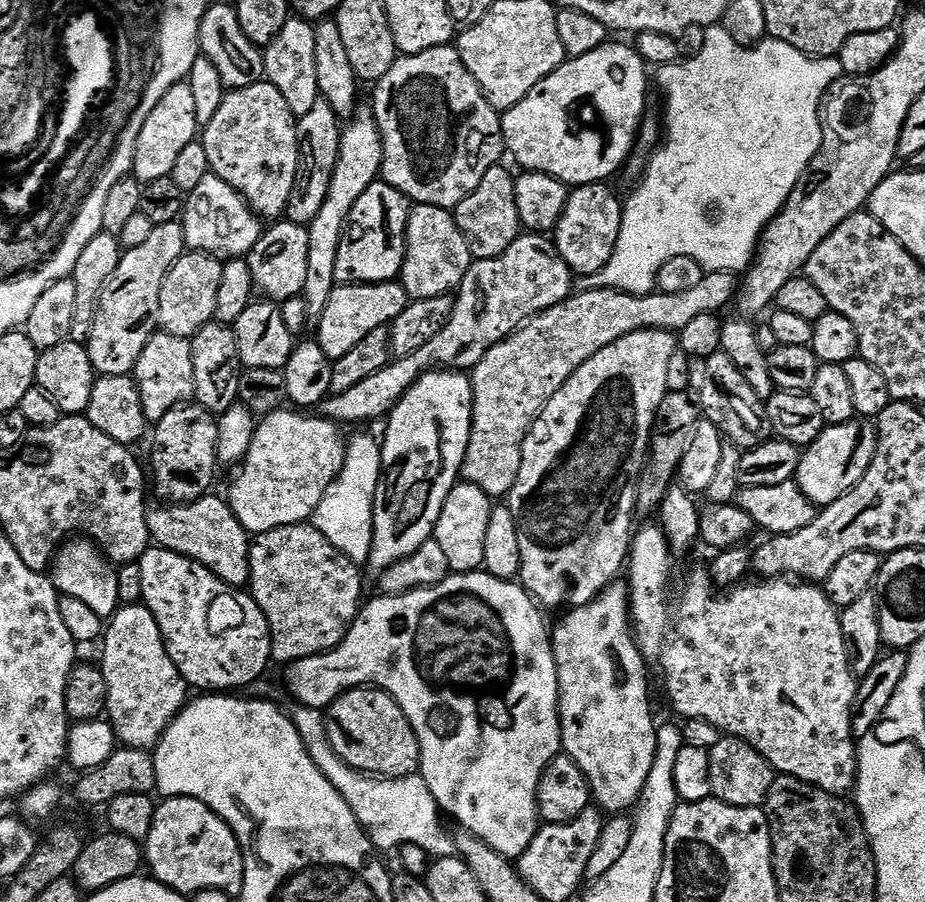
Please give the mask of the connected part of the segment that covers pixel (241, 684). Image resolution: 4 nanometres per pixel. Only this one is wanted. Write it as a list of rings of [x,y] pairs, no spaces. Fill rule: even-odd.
[[[149,547],[138,563],[141,570],[142,602],[154,614],[164,635],[166,650],[174,666],[178,666],[185,684],[193,689],[200,688],[196,690],[224,694],[229,690],[247,689],[261,679],[259,676],[267,670],[272,660],[272,631],[268,629],[262,610],[247,591],[229,588],[198,562],[165,548]]]

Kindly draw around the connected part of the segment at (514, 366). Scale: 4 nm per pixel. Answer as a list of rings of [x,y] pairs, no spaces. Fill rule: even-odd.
[[[709,272],[690,290],[679,294],[666,294],[653,291],[647,296],[631,296],[625,292],[616,292],[612,288],[599,288],[589,292],[576,292],[563,300],[558,306],[550,306],[539,316],[534,316],[521,324],[516,331],[511,332],[505,340],[498,342],[478,362],[476,368],[471,369],[472,382],[472,429],[470,442],[464,455],[462,476],[467,483],[478,486],[488,496],[493,498],[507,497],[514,482],[518,478],[518,470],[522,466],[522,450],[524,439],[532,428],[536,417],[544,411],[558,390],[562,390],[564,383],[571,378],[587,360],[594,358],[598,350],[618,342],[626,334],[634,334],[638,330],[660,328],[664,332],[679,334],[689,322],[711,312],[723,313],[727,304],[731,305],[738,295],[738,280],[731,272]]]

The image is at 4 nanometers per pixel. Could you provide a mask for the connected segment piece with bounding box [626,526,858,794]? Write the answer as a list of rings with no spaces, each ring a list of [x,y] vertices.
[[[659,526],[644,528],[632,537],[632,547],[626,561],[626,587],[628,589],[628,602],[630,605],[630,623],[634,629],[636,645],[640,648],[645,661],[653,669],[664,675],[664,692],[672,703],[672,708],[678,715],[684,716],[685,721],[701,720],[709,723],[724,736],[734,736],[738,740],[745,740],[752,746],[766,762],[771,764],[777,773],[793,776],[807,784],[818,786],[827,792],[848,794],[853,791],[856,782],[856,754],[858,751],[857,741],[852,734],[852,703],[856,697],[857,677],[852,675],[852,668],[848,665],[848,651],[846,642],[842,638],[842,626],[840,625],[840,612],[829,602],[823,587],[812,582],[797,582],[792,578],[764,578],[760,584],[741,583],[721,591],[720,596],[712,596],[713,585],[709,577],[702,571],[692,576],[680,605],[675,608],[668,601],[668,579],[672,576],[672,559],[674,553],[668,546],[668,539],[664,537],[664,530]]]

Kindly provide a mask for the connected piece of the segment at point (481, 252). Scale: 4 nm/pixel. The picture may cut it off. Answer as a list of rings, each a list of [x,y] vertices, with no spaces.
[[[504,166],[486,170],[482,182],[478,182],[478,190],[459,204],[454,215],[476,260],[498,258],[522,234],[516,201],[516,176],[508,173]]]

